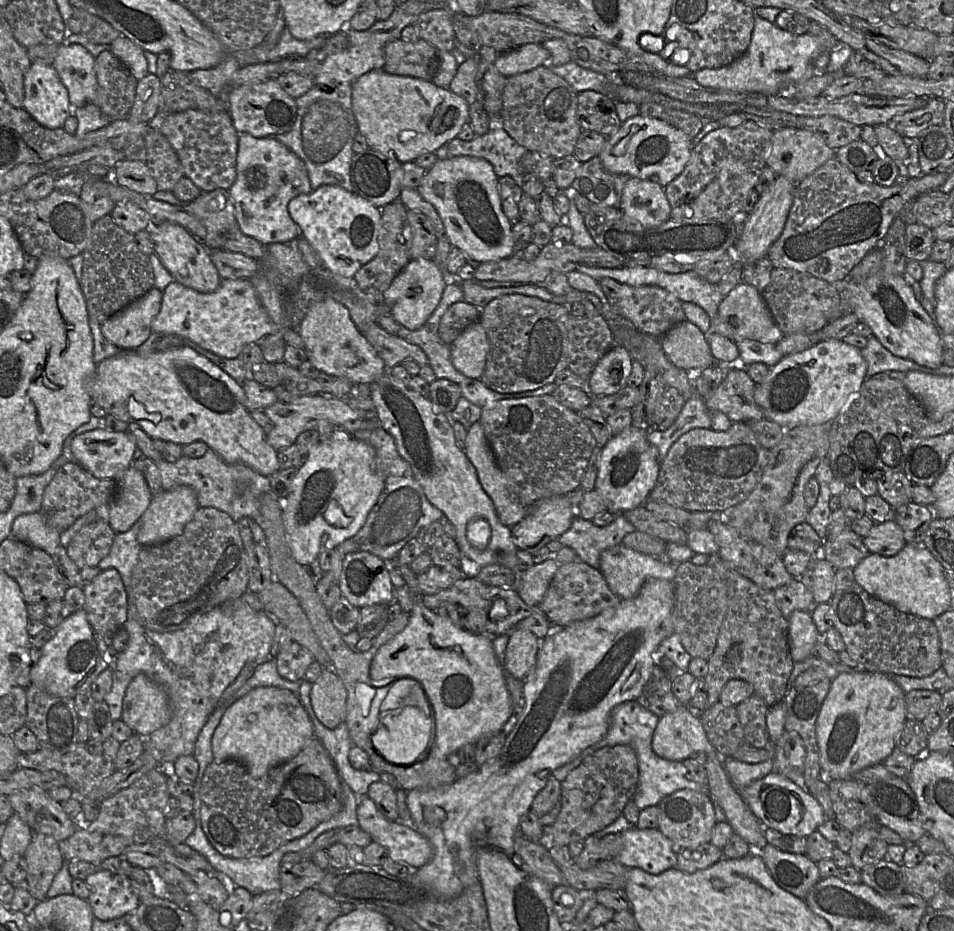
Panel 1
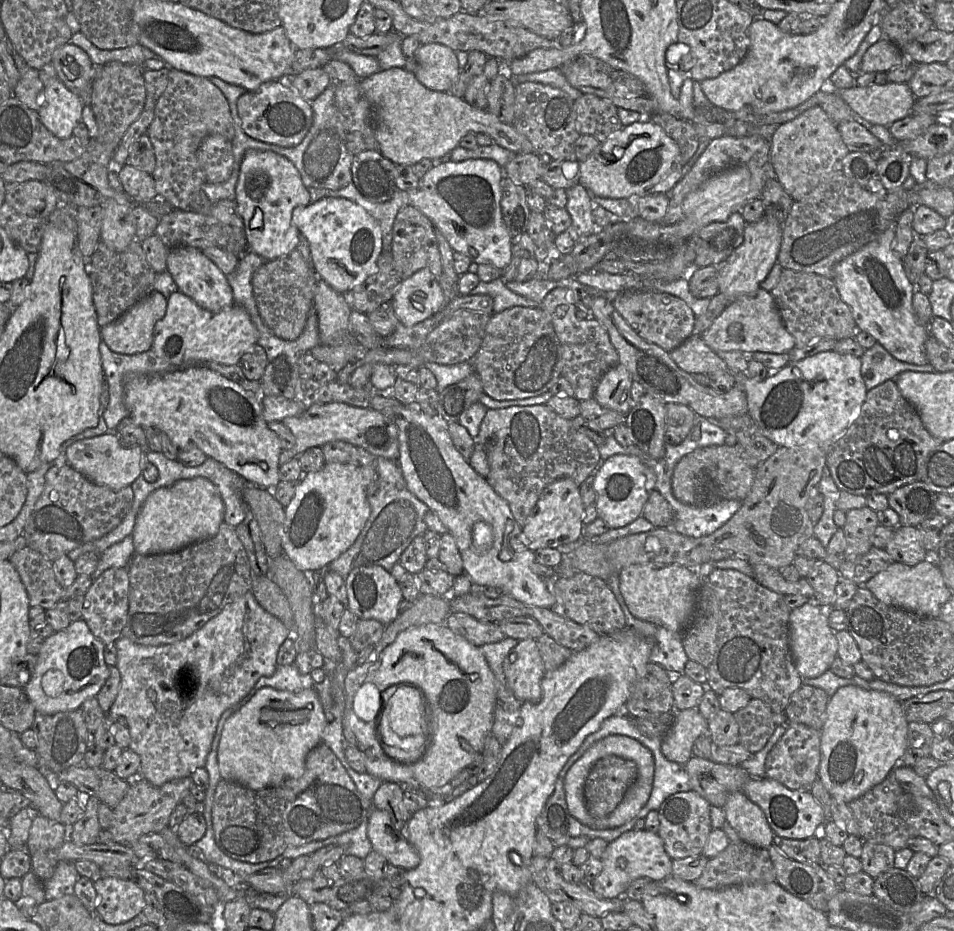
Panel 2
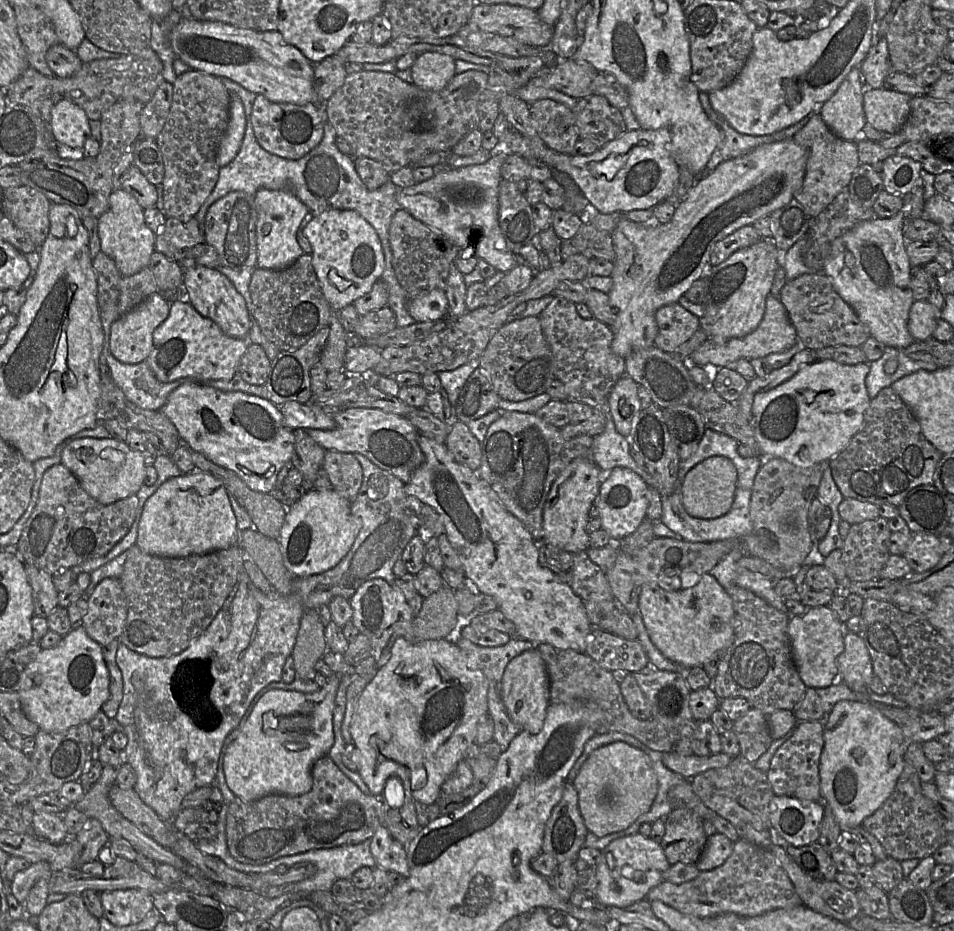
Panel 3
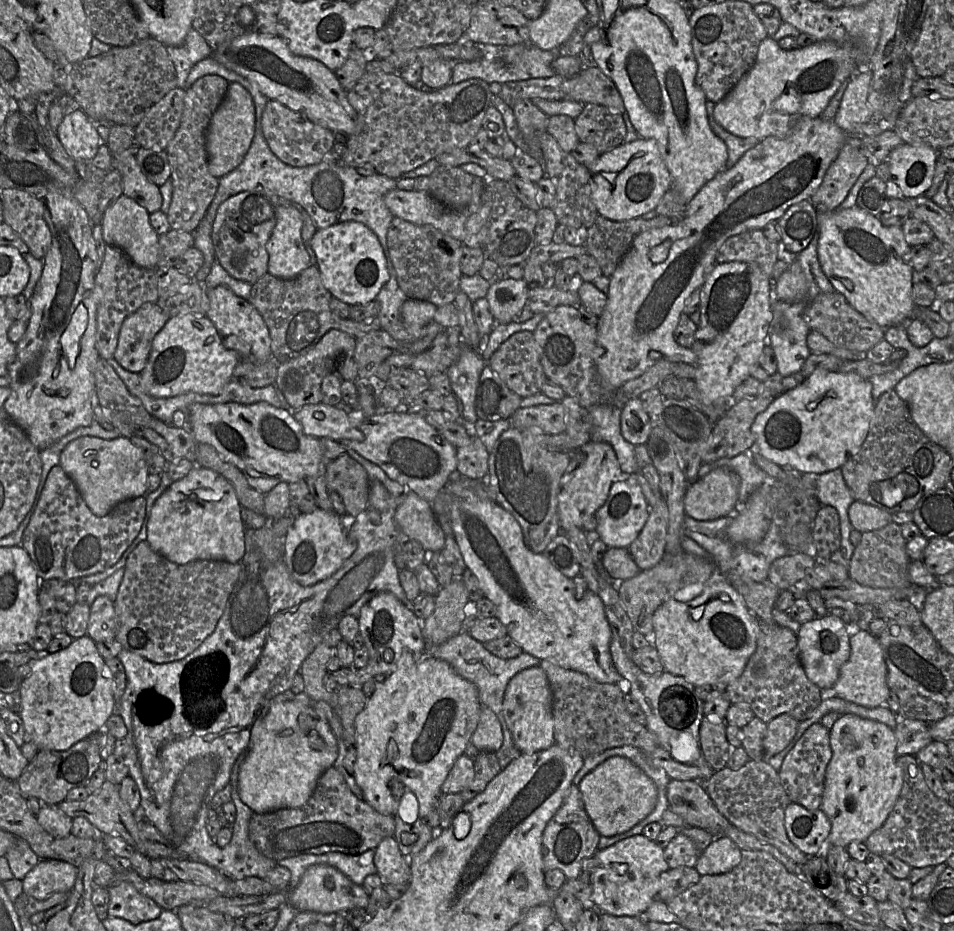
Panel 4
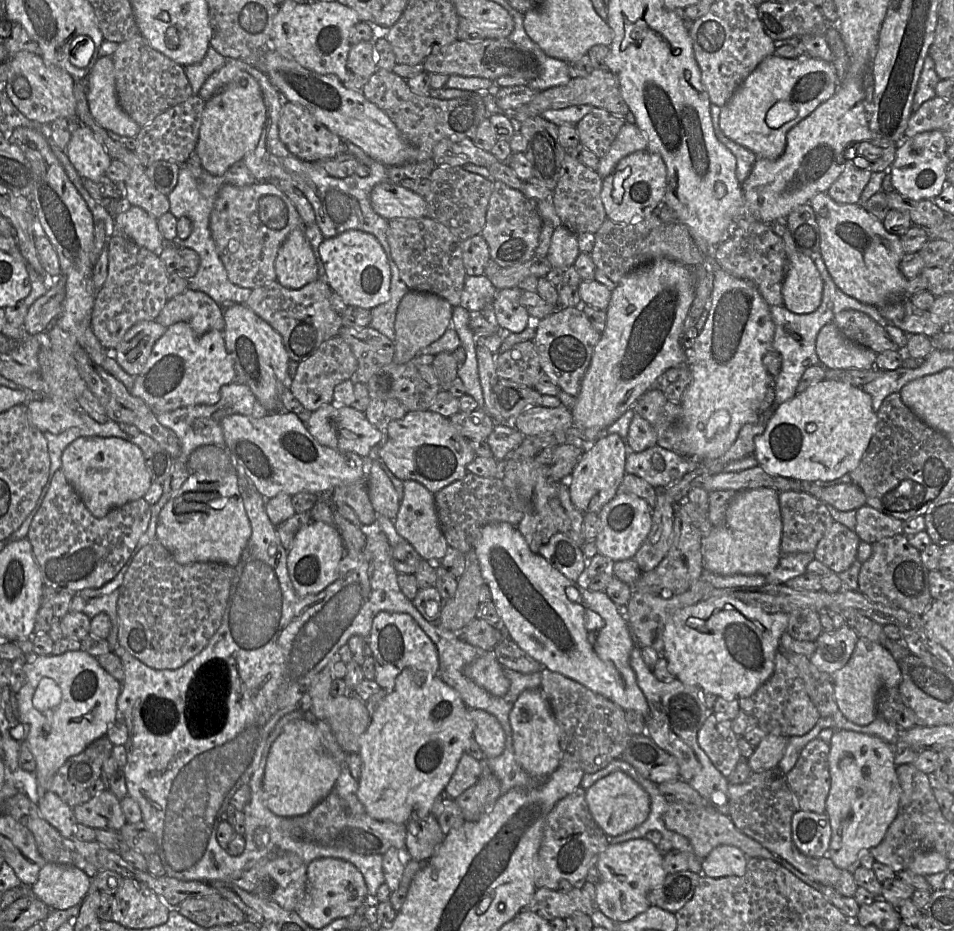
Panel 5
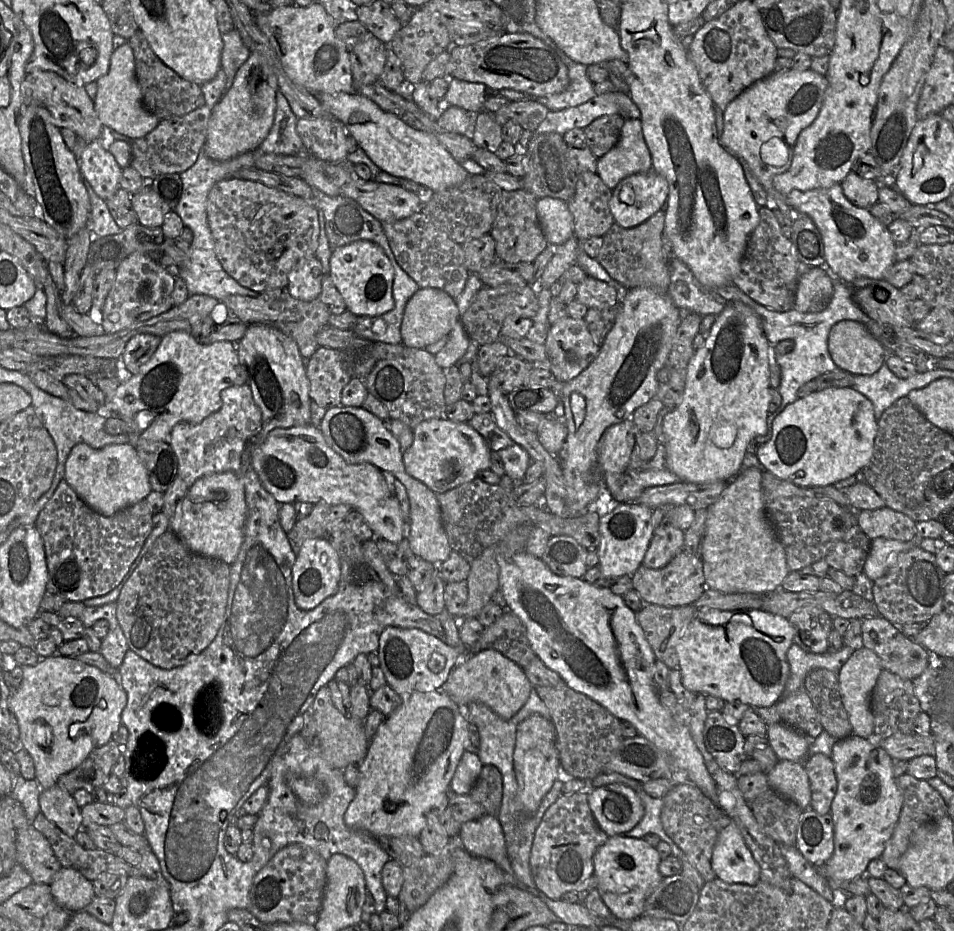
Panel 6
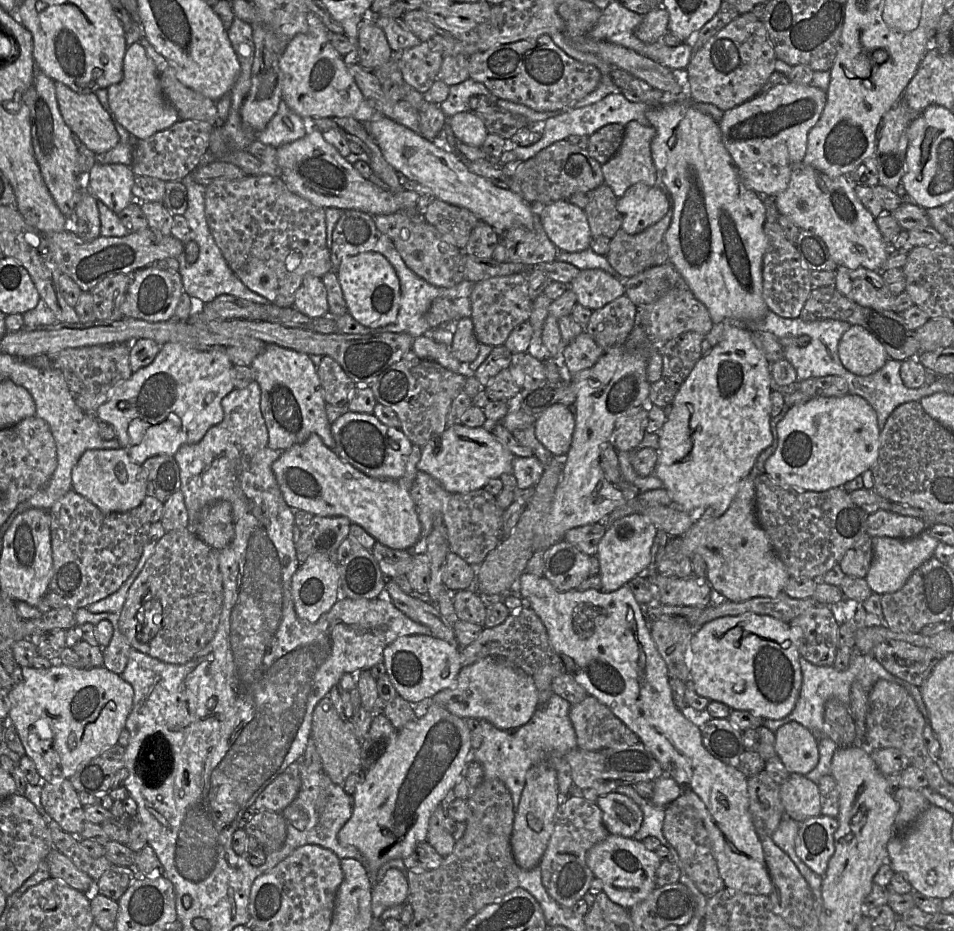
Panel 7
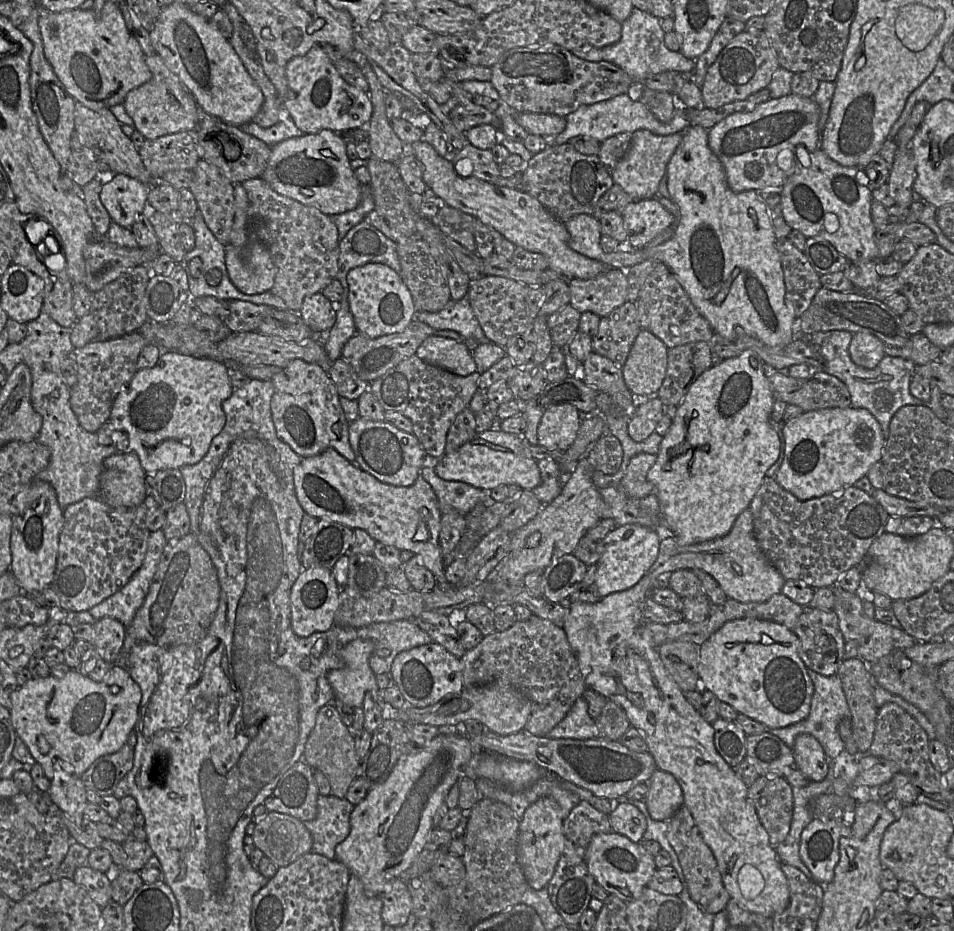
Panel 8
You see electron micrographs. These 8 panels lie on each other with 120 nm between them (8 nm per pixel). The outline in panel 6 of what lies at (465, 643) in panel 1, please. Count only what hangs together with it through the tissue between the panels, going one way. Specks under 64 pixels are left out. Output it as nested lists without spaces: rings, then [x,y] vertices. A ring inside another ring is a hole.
[[[442,691],[433,692],[413,692],[408,697],[401,697],[402,702],[400,706],[380,725],[375,736],[370,741],[367,753],[359,763],[360,765],[360,778],[355,788],[355,797],[350,802],[345,814],[344,822],[346,826],[355,830],[363,830],[370,833],[376,839],[382,836],[400,836],[409,835],[417,837],[426,826],[427,813],[433,810],[436,800],[443,793],[448,793],[451,780],[454,776],[456,768],[461,760],[461,757],[466,748],[466,741],[469,732],[469,720],[466,714],[453,700],[451,700]]]

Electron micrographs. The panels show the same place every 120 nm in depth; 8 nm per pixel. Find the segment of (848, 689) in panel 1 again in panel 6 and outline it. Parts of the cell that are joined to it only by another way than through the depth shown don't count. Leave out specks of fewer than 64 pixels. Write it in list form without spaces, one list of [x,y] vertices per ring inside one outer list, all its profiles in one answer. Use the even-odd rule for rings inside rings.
[[[855,734],[837,740],[832,749],[837,791],[831,804],[834,851],[824,865],[832,890],[866,875],[869,862],[880,858],[899,819],[903,797],[893,776],[894,760],[879,746]]]

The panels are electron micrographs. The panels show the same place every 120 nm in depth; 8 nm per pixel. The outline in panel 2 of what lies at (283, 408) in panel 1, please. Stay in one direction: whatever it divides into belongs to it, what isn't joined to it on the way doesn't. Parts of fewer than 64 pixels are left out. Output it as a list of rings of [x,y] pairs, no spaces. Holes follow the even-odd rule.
[[[345,403],[315,404],[298,416],[287,417],[281,421],[295,437],[295,446],[291,450],[282,450],[279,456],[280,466],[312,447],[321,447],[333,441],[345,441],[363,448],[371,454],[398,461],[398,428],[390,420],[372,408],[360,408]]]

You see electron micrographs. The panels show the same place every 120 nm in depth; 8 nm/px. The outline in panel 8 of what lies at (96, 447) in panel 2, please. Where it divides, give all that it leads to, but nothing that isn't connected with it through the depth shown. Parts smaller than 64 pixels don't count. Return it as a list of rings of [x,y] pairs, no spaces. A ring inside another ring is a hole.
[[[117,453],[103,460],[98,497],[113,508],[134,508],[146,497],[145,471],[133,453]]]

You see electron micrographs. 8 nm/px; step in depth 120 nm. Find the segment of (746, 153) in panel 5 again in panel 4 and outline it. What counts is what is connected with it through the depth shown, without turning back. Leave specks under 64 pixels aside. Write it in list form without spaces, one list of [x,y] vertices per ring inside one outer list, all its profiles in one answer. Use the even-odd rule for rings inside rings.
[[[706,101],[706,111],[708,115],[709,124],[713,132],[722,139],[728,149],[728,159],[726,162],[726,168],[732,168],[740,158],[751,148],[757,145],[760,140],[753,137],[743,138],[736,136],[727,130],[725,130],[714,117],[715,102]]]

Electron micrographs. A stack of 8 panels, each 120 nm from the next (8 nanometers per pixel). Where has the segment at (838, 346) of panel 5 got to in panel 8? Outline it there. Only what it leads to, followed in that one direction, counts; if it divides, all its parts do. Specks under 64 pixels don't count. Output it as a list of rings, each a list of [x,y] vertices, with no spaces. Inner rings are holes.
[[[864,332],[854,333],[849,344],[851,360],[865,369],[874,369],[884,358],[882,342],[874,335]]]

